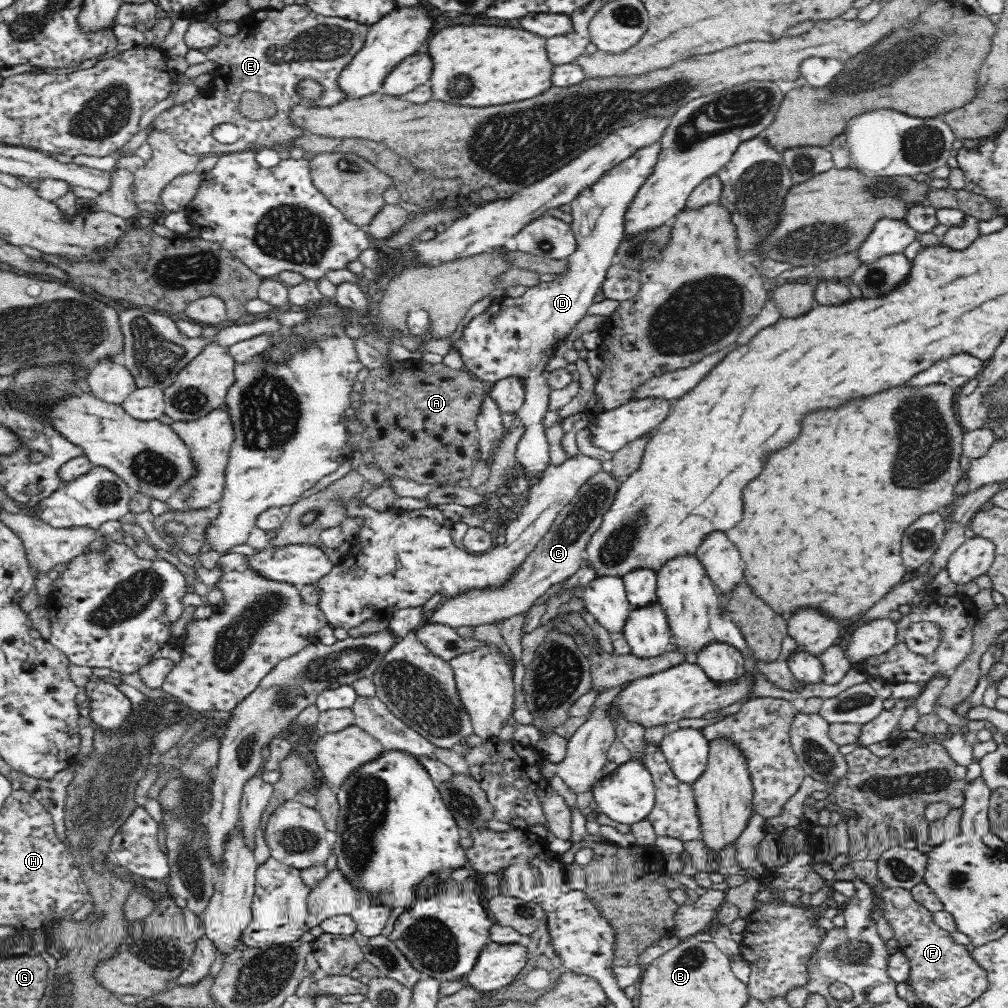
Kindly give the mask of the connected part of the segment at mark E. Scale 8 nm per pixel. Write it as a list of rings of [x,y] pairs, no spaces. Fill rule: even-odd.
[[[297,3],[284,5],[279,11],[268,8],[258,12],[251,12],[246,24],[234,36],[223,35],[220,42],[206,53],[206,58],[212,60],[216,65],[208,88],[200,89],[198,95],[194,96],[192,100],[175,105],[156,116],[153,121],[154,128],[162,129],[162,131],[172,135],[177,147],[188,154],[205,156],[233,153],[246,151],[248,146],[253,147],[256,145],[273,148],[276,144],[302,136],[303,131],[297,132],[286,127],[285,119],[288,118],[288,109],[292,108],[293,104],[313,104],[318,108],[324,108],[344,100],[344,96],[341,94],[336,82],[338,73],[362,48],[369,29],[367,25],[353,20],[316,14],[308,6]],[[308,80],[315,82],[321,88],[319,95],[315,99],[308,99],[308,97],[300,93],[302,82],[308,82]],[[244,92],[262,93],[275,104],[276,114],[265,119],[248,119],[240,109],[240,98]],[[220,124],[233,124],[236,126],[239,130],[238,140],[230,144],[224,144],[216,140],[212,136],[212,130],[216,126],[220,126]]]

